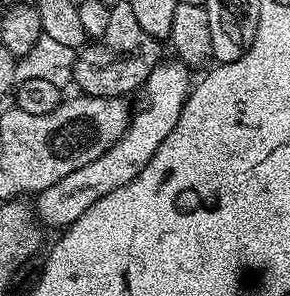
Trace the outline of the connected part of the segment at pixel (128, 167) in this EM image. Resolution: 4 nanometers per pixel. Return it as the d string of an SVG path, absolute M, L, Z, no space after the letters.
M180 61L172 62L158 63L151 73L143 88L145 100L138 111L136 108L132 112L125 136L115 141L115 145L111 145L111 149L103 153L103 157L95 157L91 165L83 165L83 169L75 169L75 173L67 173L67 177L59 177L55 185L47 185L47 189L37 192L35 210L38 219L46 228L64 229L79 221L79 217L83 217L83 213L87 213L87 209L91 209L95 201L127 185L127 181L134 179L147 165L147 161L155 157L155 149L159 149L159 145L167 141L167 133L175 129L175 121L179 121L179 113L183 113L183 105L191 90L190 68Z

